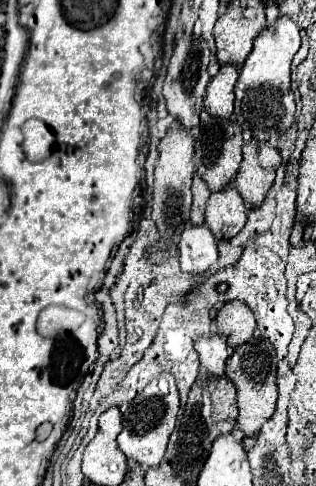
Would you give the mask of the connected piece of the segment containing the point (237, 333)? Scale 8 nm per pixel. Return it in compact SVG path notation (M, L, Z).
M240 301L226 303L216 315L216 325L218 325L218 333L226 337L230 347L238 347L244 341L248 341L256 329L252 311L248 309L248 305Z

